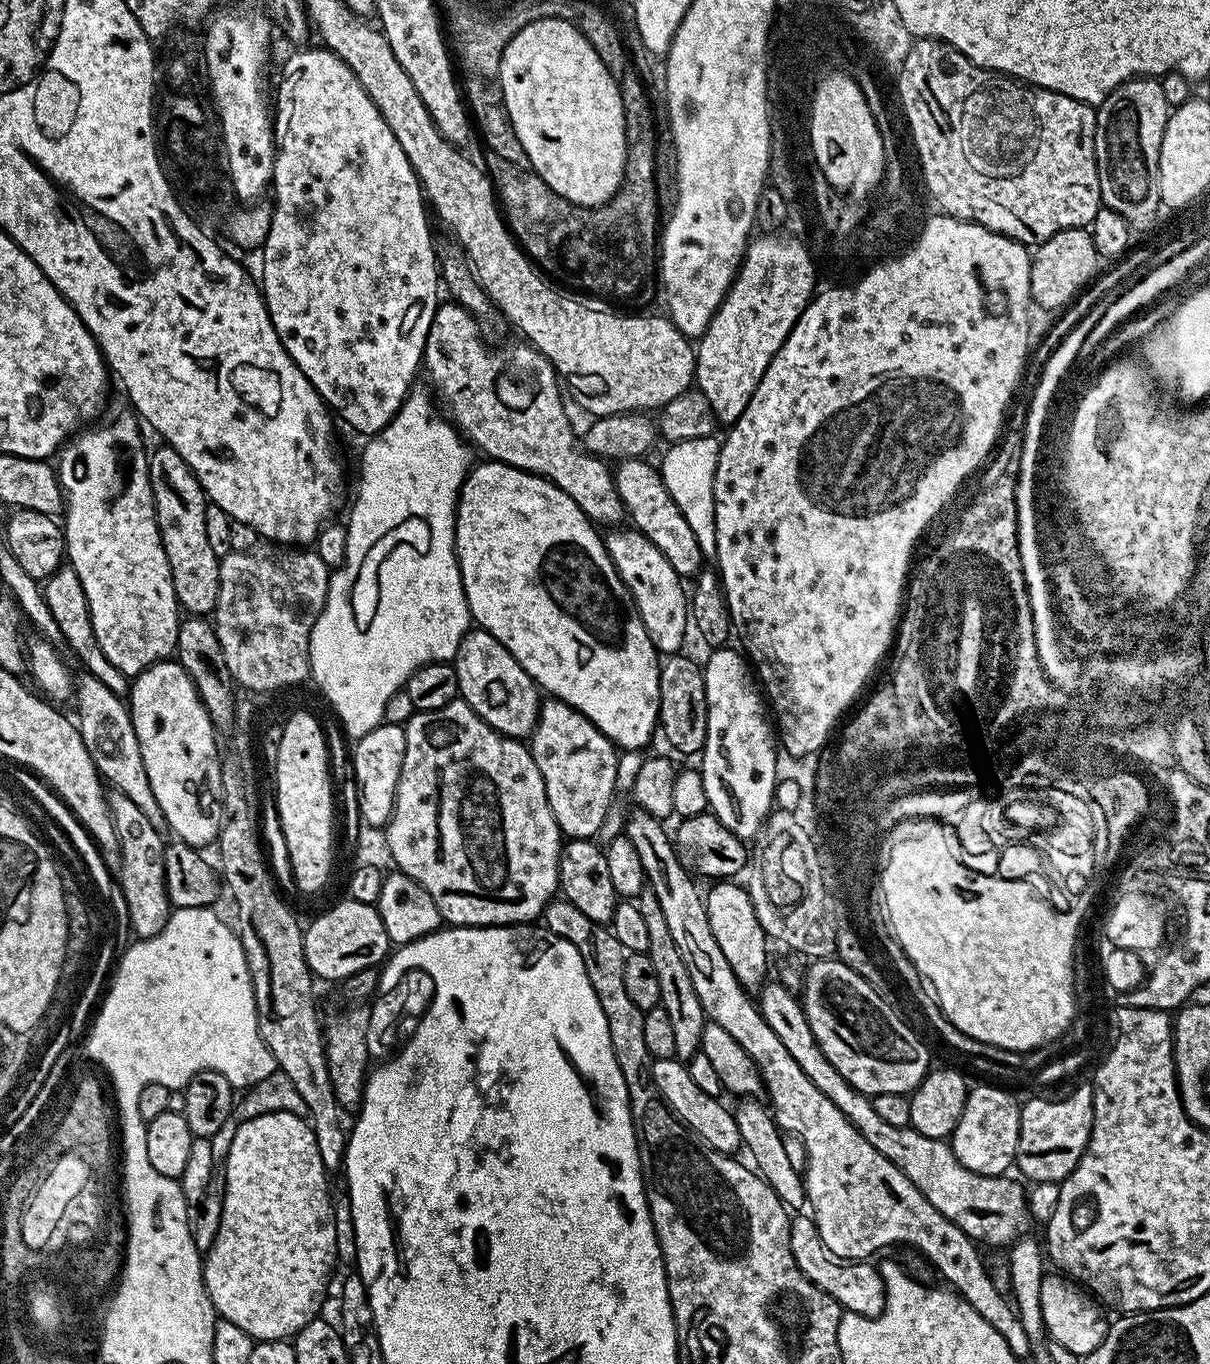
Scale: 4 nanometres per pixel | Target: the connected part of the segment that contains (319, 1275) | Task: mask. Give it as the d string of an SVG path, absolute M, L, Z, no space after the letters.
M285 1111L264 1113L260 1117L240 1122L222 1169L225 1172L224 1205L214 1242L202 1260L204 1288L208 1291L217 1317L234 1322L234 1326L246 1330L246 1334L250 1334L253 1341L288 1340L295 1337L296 1332L306 1326L306 1322L321 1315L320 1307L323 1306L324 1295L328 1292L328 1279L331 1278L332 1267L336 1264L336 1216L332 1213L332 1196L328 1193L330 1174L322 1166L322 1157L318 1154L318 1142L314 1138L311 1123L303 1115Z

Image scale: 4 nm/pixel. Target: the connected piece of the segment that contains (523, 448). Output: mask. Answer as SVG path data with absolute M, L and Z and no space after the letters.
M441 303L436 309L422 361L423 371L428 371L428 380L432 383L435 403L442 409L443 415L450 418L469 445L477 449L480 447L487 459L500 460L512 468L545 477L570 494L589 520L600 526L619 525L626 513L616 489L613 469L601 457L590 456L583 450L572 452L578 448L578 432L572 429L572 420L564 409L564 400L560 397L561 385L552 363L527 342L508 344L491 352L476 329L477 317L467 312L461 304L447 303Z

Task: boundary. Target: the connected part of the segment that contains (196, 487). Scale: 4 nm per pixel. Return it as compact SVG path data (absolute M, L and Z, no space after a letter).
M160 446L148 458L148 477L154 498L156 525L160 541L166 550L166 562L174 582L176 603L185 613L207 617L215 613L220 589L220 556L208 537L208 508L210 501L198 478L186 466L182 454Z

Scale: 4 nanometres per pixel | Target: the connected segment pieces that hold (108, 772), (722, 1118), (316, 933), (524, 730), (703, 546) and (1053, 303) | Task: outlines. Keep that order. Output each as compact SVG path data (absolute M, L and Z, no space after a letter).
M82 670L74 678L74 704L78 706L76 725L102 778L115 790L126 794L142 814L149 819L150 826L158 836L167 839L171 835L165 815L162 814L158 800L150 788L149 778L142 763L141 747L138 746L137 734L134 733L132 715L129 707L117 693L87 670Z
M675 1056L652 1061L652 1085L661 1100L668 1105L668 1109L692 1131L696 1139L701 1140L715 1152L736 1154L741 1151L740 1135L735 1111L727 1108L720 1100L715 1100L698 1081L692 1077L689 1065Z
M344 898L341 904L336 904L333 908L326 909L312 925L307 925L304 928L306 962L313 977L319 979L321 976L324 980L342 982L350 974L358 974L358 970L377 967L389 955L389 952L390 941L386 934L386 926L382 926L380 910L376 904L363 904L351 898Z
M479 626L473 627L462 638L454 663L460 687L459 699L469 704L474 714L482 717L501 736L531 737L540 717L541 689L494 634Z
M714 438L690 439L671 443L662 458L658 471L663 484L682 511L682 516L698 539L701 555L707 561L715 561L717 554L716 523L714 522L713 488L708 484L710 463L714 464L719 456L719 441Z
M1067 228L1054 234L1045 244L1039 245L1032 256L1030 270L1031 303L1040 308L1064 310L1093 283L1102 261L1094 250L1092 233L1088 228Z

